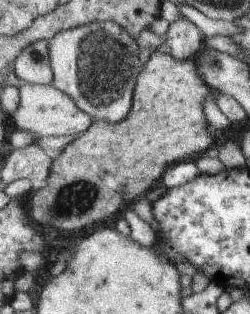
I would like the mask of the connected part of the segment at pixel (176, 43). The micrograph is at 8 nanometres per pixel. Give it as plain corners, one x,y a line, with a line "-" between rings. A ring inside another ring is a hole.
186,17
170,24
165,40
171,48
170,54
177,60
195,58
198,51
205,46
200,29

